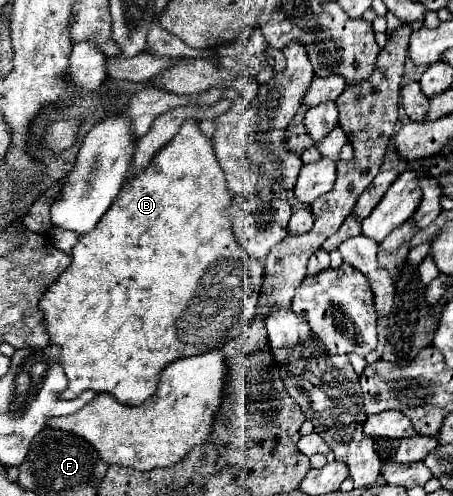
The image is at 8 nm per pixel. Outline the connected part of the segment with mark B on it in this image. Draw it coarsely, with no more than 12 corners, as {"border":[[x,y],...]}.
{"border":[[195,120],[39,308],[61,400],[155,394],[255,318],[263,270]]}

